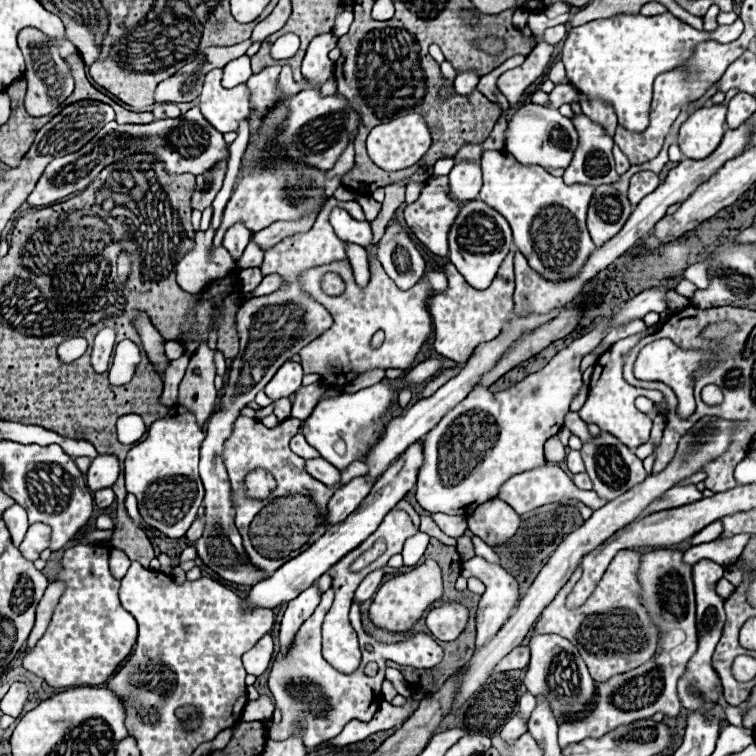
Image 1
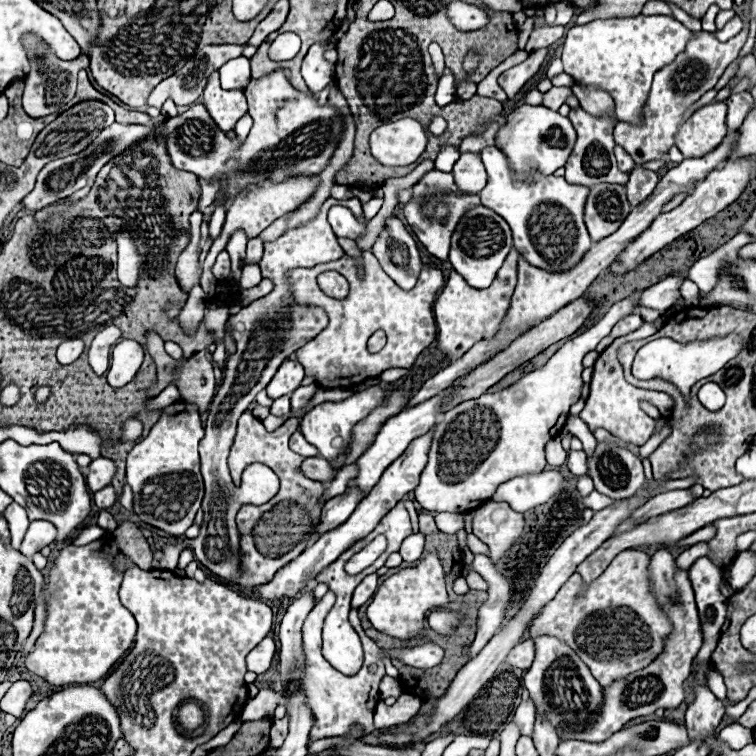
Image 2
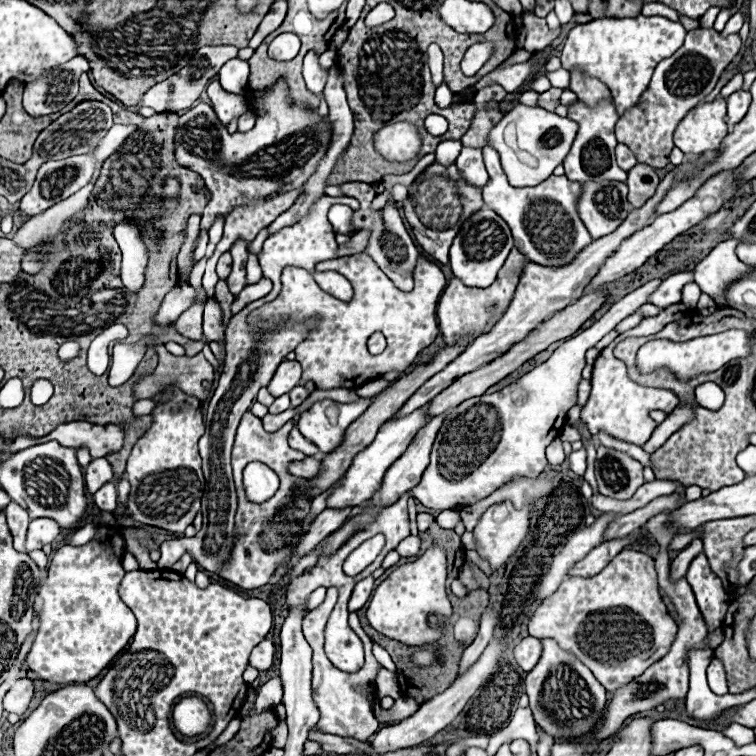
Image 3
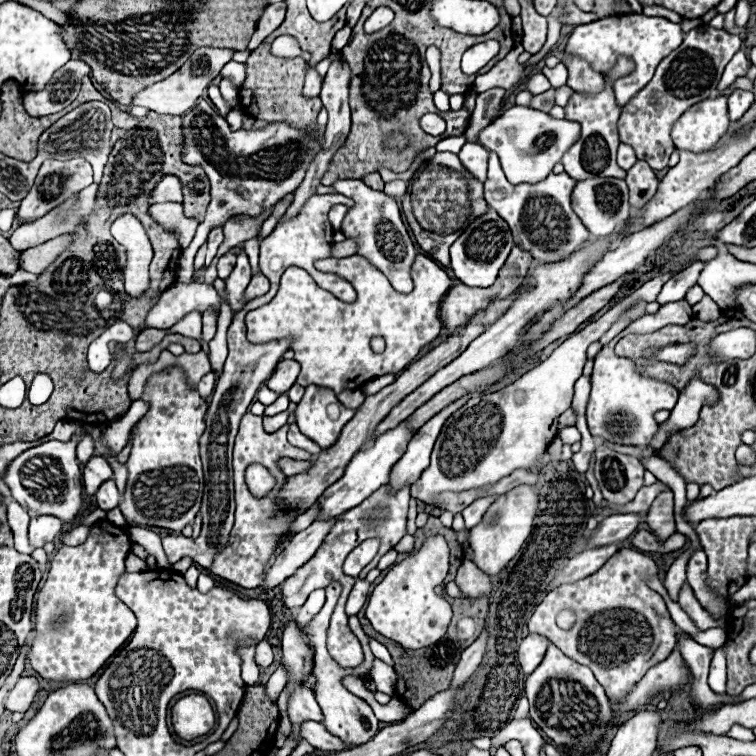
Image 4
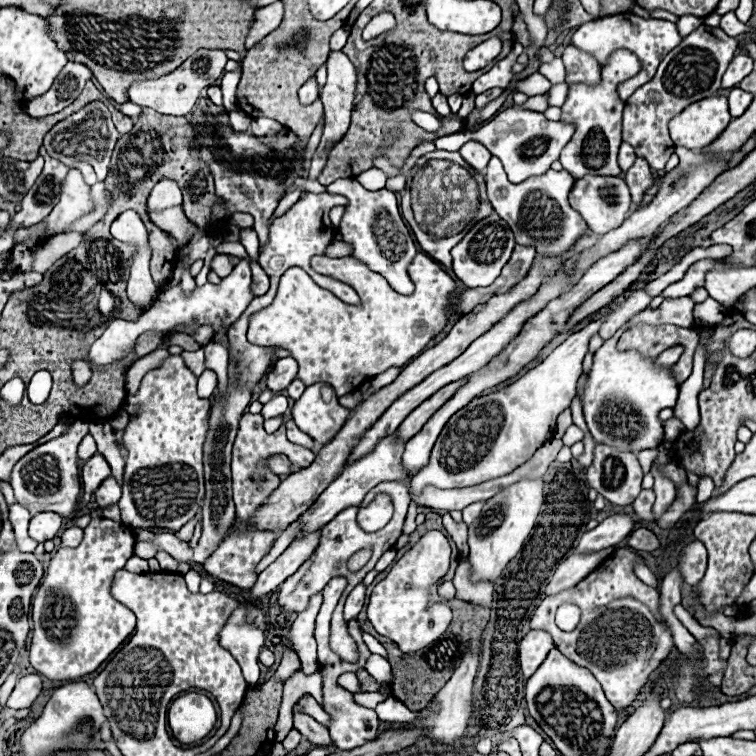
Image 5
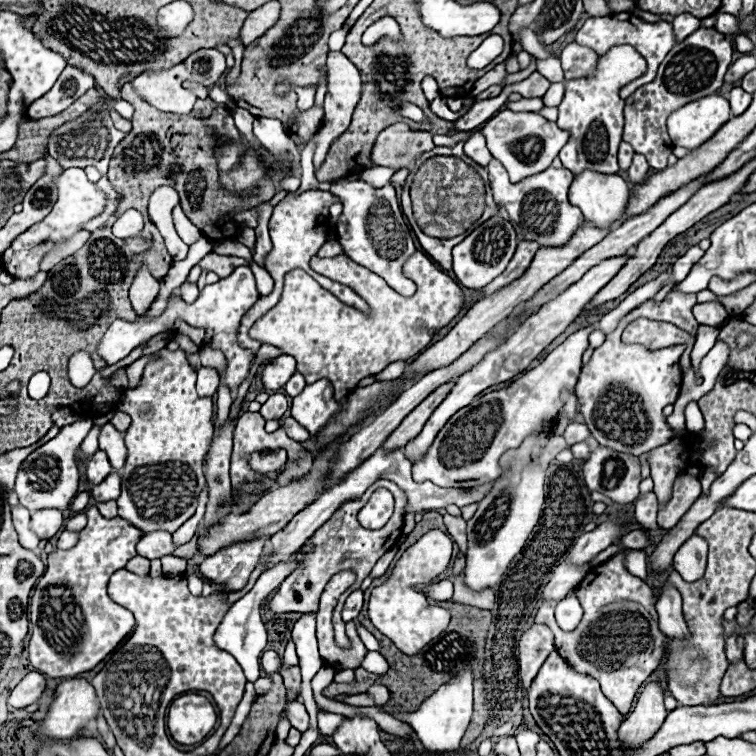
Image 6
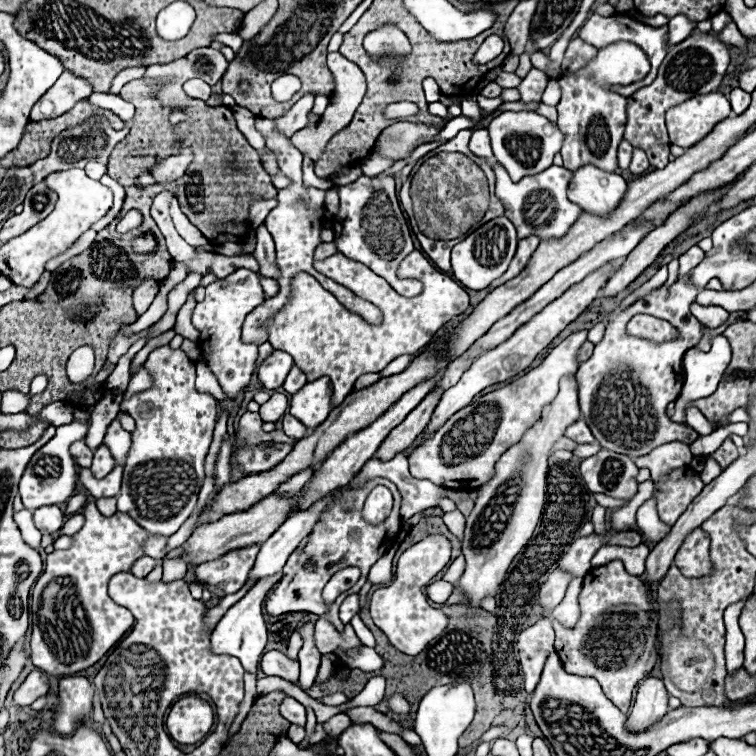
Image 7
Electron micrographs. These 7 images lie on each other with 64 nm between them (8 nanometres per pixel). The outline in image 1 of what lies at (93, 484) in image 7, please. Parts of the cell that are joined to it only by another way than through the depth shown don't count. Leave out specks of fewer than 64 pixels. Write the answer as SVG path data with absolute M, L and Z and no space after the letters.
M104 488L104 490L94 492L94 502L96 502L98 508L108 508L108 506L114 502L114 492L112 492L112 488Z

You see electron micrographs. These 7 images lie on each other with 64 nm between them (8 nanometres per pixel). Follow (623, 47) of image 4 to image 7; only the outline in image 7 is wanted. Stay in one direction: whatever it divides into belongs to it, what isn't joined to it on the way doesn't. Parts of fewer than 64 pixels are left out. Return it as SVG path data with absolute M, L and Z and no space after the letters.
M592 14L592 16L584 22L584 26L578 30L578 38L582 38L582 40L588 42L588 44L592 44L594 48L604 48L604 46L608 46L608 44L626 40L626 42L638 44L638 46L644 50L644 54L648 56L651 66L648 76L642 78L642 80L638 80L638 82L632 82L632 84L627 86L618 85L612 87L613 91L622 94L622 96L626 96L626 98L632 96L632 92L636 92L636 88L642 88L642 86L652 84L652 80L656 78L658 66L662 64L662 60L664 60L664 56L666 56L666 52L668 52L668 38L666 38L666 36L668 36L668 26L654 28L654 26L644 24L644 22L638 22L636 18L632 18L632 16L628 16L628 14L614 14L614 16L608 16L608 18L602 18L602 16L598 16L598 14Z

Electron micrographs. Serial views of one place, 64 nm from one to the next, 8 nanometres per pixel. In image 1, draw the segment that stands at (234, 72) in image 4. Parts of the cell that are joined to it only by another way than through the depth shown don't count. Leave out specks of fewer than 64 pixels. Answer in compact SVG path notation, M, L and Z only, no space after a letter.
M244 54L232 62L228 62L224 66L224 78L222 78L222 84L226 88L232 88L236 84L242 84L248 80L248 76L252 76L252 68L250 68L250 58Z

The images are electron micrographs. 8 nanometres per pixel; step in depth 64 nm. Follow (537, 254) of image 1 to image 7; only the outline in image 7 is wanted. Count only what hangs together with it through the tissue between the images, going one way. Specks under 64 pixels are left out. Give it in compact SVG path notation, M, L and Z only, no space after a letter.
M498 162L492 166L492 170L496 174L496 196L504 204L504 216L516 226L520 240L528 236L538 236L540 240L562 238L580 218L582 210L566 198L572 172L564 166L552 166L536 176L526 176L520 182L512 182L508 172Z

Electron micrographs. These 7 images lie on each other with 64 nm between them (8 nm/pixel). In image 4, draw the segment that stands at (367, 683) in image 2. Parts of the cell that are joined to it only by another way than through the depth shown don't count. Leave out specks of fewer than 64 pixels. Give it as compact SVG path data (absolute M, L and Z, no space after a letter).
M330 584L330 586L326 588L326 604L324 604L322 610L308 622L308 626L306 626L306 636L310 638L310 642L312 642L312 646L314 646L314 676L316 676L316 690L314 690L314 692L316 692L316 700L318 700L318 704L320 704L320 708L322 708L322 714L324 714L322 724L326 726L326 730L328 730L330 734L338 736L338 738L344 740L346 744L360 746L360 744L366 744L372 736L376 736L380 722L376 720L372 708L370 708L362 698L354 696L352 692L348 692L348 690L344 688L342 680L344 680L344 676L362 678L362 676L370 674L370 666L372 666L372 662L374 662L374 656L372 656L370 646L368 646L368 636L364 634L364 630L362 630L361 624L355 615L349 617L348 625L352 633L358 636L358 640L360 640L360 644L362 644L362 648L364 648L364 656L366 656L366 658L364 658L364 664L358 666L358 668L340 668L340 666L330 658L330 654L326 652L326 628L328 628L328 620L330 620L330 616L332 616L332 610L334 610L334 606L336 606L336 602L338 602L340 592L342 592L340 584Z

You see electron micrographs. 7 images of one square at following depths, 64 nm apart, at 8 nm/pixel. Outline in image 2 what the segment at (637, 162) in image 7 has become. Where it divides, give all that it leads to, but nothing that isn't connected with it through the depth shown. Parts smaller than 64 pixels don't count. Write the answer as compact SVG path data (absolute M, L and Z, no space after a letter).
M636 168L630 172L630 180L626 184L628 190L628 202L632 206L640 204L640 200L646 200L646 196L650 196L658 184L658 174L652 170L644 170L644 168Z

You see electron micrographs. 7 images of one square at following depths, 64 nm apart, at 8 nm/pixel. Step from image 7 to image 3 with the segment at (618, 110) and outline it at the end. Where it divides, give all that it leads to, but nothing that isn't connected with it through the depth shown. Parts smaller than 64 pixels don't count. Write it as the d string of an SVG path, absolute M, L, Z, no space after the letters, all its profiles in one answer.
M612 102L598 104L596 108L588 108L586 104L572 104L568 106L568 118L578 124L578 136L572 144L572 150L568 158L564 160L566 176L572 182L590 182L590 180L616 180L616 182L626 182L626 172L618 168L616 158L614 158L614 148L616 148L616 138L614 138L614 124L618 120L618 114L614 110Z

